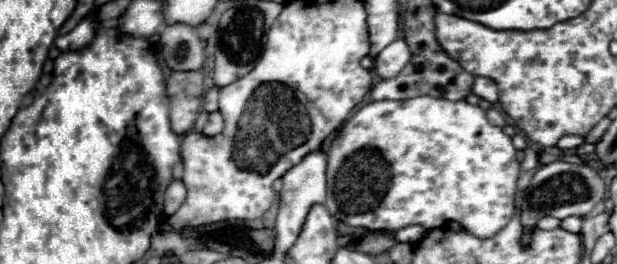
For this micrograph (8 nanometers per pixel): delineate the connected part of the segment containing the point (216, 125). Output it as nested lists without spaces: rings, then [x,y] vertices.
[[[219,111],[209,113],[209,121],[207,121],[207,125],[203,127],[203,133],[207,133],[207,135],[217,135],[217,133],[221,133],[221,131],[223,131],[223,117],[221,117],[221,113],[219,113]]]

